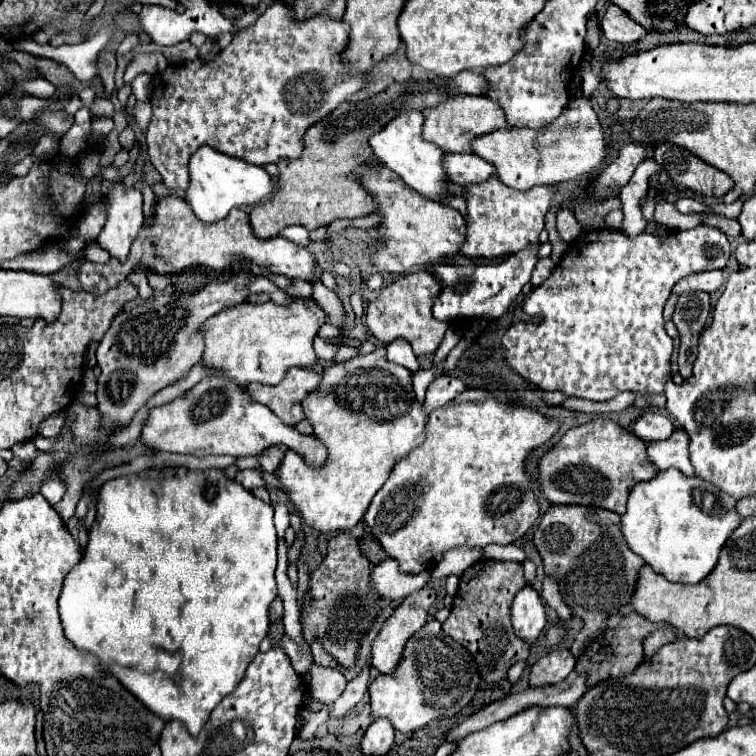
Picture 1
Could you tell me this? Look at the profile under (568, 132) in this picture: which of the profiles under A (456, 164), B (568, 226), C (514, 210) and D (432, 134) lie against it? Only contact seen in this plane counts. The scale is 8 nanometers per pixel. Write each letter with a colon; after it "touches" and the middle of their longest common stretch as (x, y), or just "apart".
A: touches (484, 161)
B: apart
C: touches (519, 189)
D: touches (482, 134)

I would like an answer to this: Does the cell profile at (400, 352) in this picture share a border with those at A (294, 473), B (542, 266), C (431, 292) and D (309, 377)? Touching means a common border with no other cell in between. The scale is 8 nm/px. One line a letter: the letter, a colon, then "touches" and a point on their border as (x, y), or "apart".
A: touches (393, 361)
B: apart
C: touches (408, 343)
D: apart

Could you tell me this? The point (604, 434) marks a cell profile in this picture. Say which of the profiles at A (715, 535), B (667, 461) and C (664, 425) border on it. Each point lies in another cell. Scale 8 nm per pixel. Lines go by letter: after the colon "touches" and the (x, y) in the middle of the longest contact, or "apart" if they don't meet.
A: touches (632, 487)
B: touches (649, 459)
C: touches (636, 435)

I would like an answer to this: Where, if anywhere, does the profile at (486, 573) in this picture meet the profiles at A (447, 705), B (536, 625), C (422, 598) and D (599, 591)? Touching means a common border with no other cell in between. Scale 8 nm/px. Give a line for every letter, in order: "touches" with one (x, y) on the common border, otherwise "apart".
A: touches (462, 647)
B: touches (511, 621)
C: apart
D: apart

